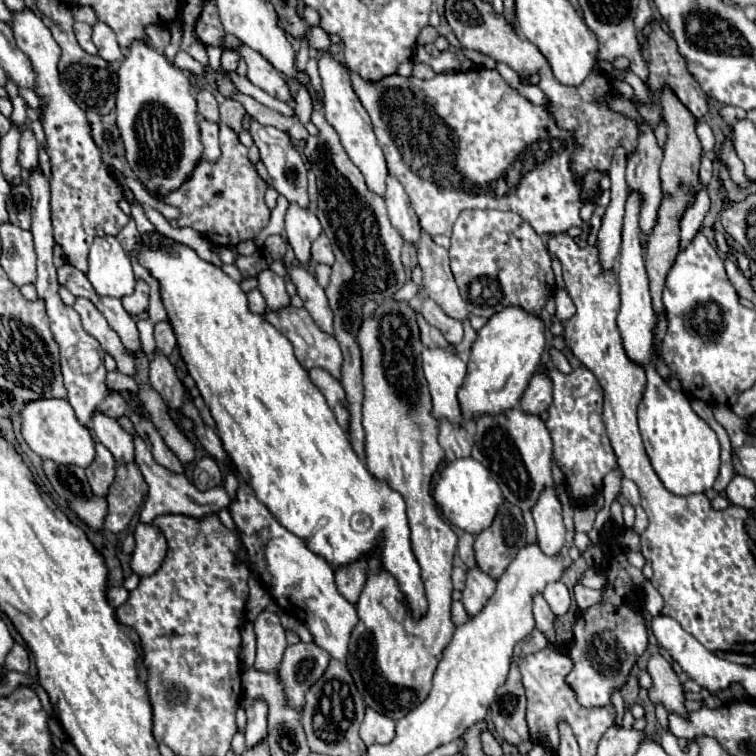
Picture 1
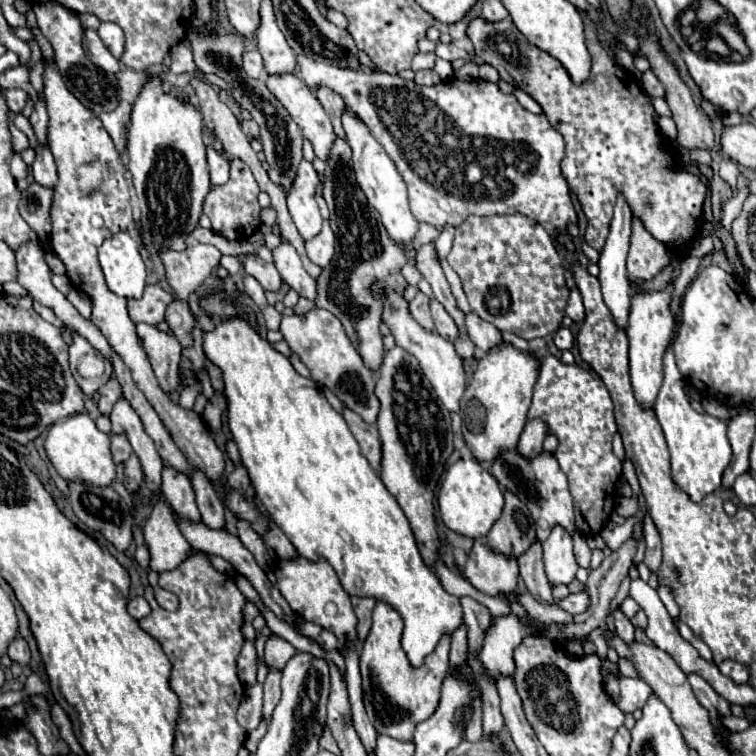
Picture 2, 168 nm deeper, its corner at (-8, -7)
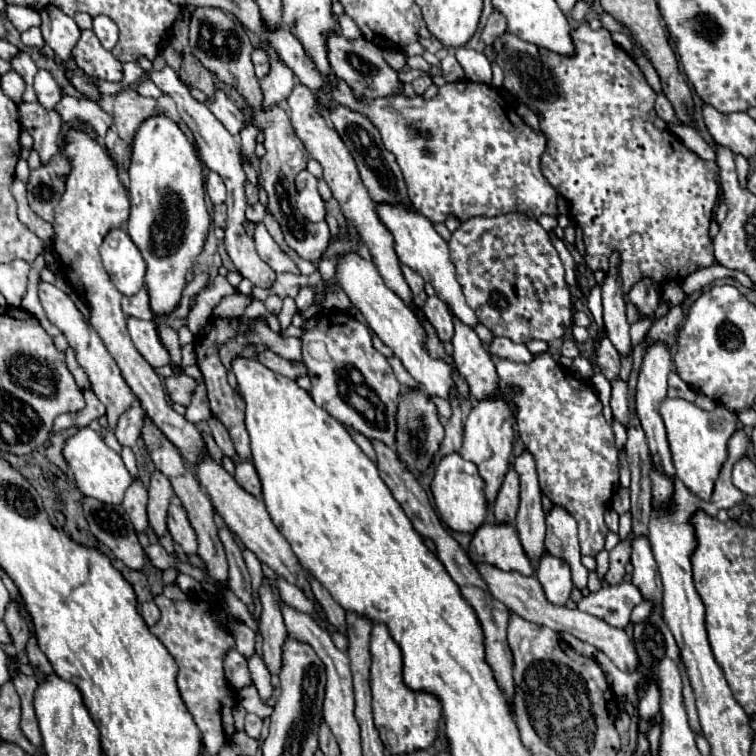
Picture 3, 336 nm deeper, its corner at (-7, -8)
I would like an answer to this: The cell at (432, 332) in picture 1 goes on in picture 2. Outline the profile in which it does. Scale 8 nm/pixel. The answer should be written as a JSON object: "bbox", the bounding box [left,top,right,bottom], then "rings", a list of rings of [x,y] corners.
{"bbox":[410,291,436,333],"rings":[[[418,291],[414,301],[410,301],[410,313],[424,329],[428,329],[430,333],[436,333],[436,327],[434,327],[432,315],[430,315],[430,299],[424,293]]]}

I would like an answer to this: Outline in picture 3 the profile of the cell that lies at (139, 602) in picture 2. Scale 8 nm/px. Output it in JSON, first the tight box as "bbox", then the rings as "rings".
{"bbox":[141,602,161,626],"rings":[[[145,602],[145,604],[141,606],[141,616],[143,616],[143,620],[147,622],[147,626],[153,626],[153,624],[159,620],[161,612],[159,612],[159,608],[155,606],[155,602]]]}

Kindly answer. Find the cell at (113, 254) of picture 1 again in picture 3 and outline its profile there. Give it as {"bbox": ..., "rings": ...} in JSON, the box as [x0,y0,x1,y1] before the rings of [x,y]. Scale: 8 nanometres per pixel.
{"bbox":[101,228,145,296],"rings":[[[113,228],[101,244],[101,260],[111,282],[125,296],[133,296],[145,282],[145,260],[123,228]]]}

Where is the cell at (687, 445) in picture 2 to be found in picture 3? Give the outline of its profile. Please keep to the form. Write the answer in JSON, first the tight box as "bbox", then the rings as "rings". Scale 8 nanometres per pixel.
{"bbox":[659,398,737,500],"rings":[[[665,398],[659,414],[667,428],[667,438],[673,454],[673,464],[679,480],[701,500],[711,500],[715,478],[723,462],[727,460],[727,440],[737,428],[737,416],[725,406],[717,406],[713,412],[705,412],[695,404],[681,398]]]}

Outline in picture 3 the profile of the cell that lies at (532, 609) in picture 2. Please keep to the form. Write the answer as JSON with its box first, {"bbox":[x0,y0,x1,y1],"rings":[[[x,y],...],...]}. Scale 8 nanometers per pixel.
{"bbox":[477,564,637,672],"rings":[[[477,564],[477,570],[479,570],[481,578],[485,580],[485,584],[489,586],[489,592],[493,594],[493,598],[503,602],[511,612],[519,614],[521,618],[525,618],[529,622],[549,626],[555,632],[569,632],[575,638],[593,644],[597,650],[601,650],[605,656],[609,656],[613,660],[613,664],[623,672],[631,672],[637,668],[637,654],[635,654],[633,642],[629,640],[629,636],[621,628],[609,626],[607,622],[603,622],[591,614],[585,614],[577,608],[569,610],[565,606],[555,606],[555,604],[547,602],[543,588],[539,586],[539,580],[535,576],[527,578],[519,572],[505,572],[505,570],[499,570],[495,566],[487,566],[487,564]]]}

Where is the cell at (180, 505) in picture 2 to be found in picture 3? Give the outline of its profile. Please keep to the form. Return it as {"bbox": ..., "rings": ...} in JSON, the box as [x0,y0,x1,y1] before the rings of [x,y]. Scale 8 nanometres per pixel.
{"bbox":[167,506,197,556],"rings":[[[169,506],[169,516],[167,516],[167,528],[173,536],[173,542],[183,556],[193,556],[197,550],[197,536],[195,530],[191,528],[187,520],[187,512],[183,506]]]}

